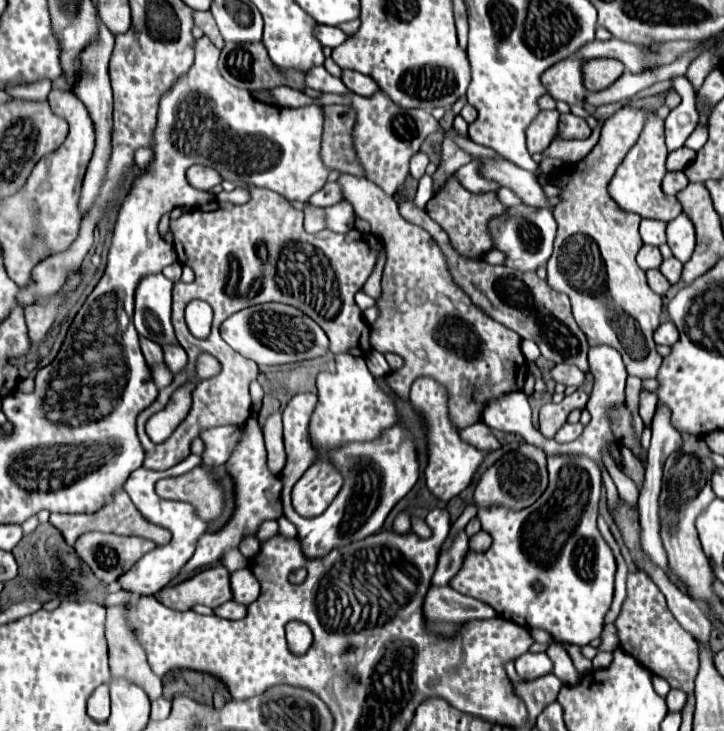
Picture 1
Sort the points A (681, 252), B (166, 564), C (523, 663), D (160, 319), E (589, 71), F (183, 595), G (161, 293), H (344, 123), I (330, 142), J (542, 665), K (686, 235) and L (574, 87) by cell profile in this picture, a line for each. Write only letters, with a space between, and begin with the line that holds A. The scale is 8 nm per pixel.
A K
B
C J
D G
E
F
H I
L

